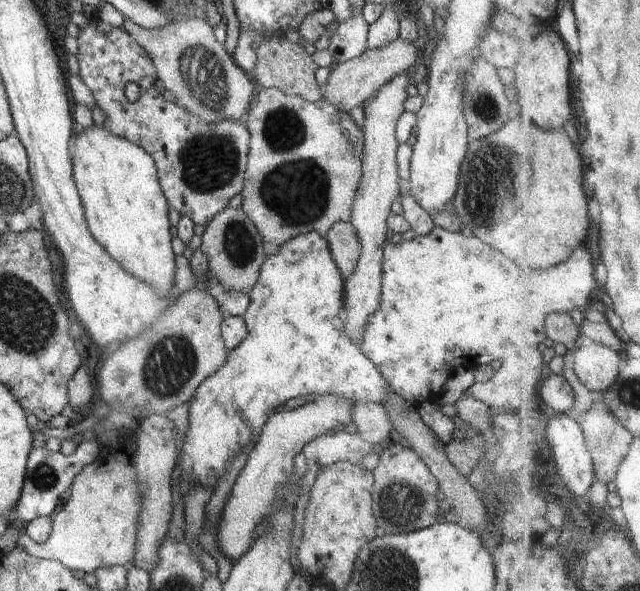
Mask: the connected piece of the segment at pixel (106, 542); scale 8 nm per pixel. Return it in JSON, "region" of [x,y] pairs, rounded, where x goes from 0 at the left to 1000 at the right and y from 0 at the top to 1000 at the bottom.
{"region":[[[184,729],[177,760],[159,756],[159,773],[128,792],[111,821],[109,841],[89,863],[81,898],[67,920],[58,920],[38,902],[28,907],[27,924],[53,942],[91,948],[106,963],[128,970],[147,970],[153,961],[200,961],[206,956],[220,865],[220,831],[209,783],[214,738],[209,741],[208,733]]]}

